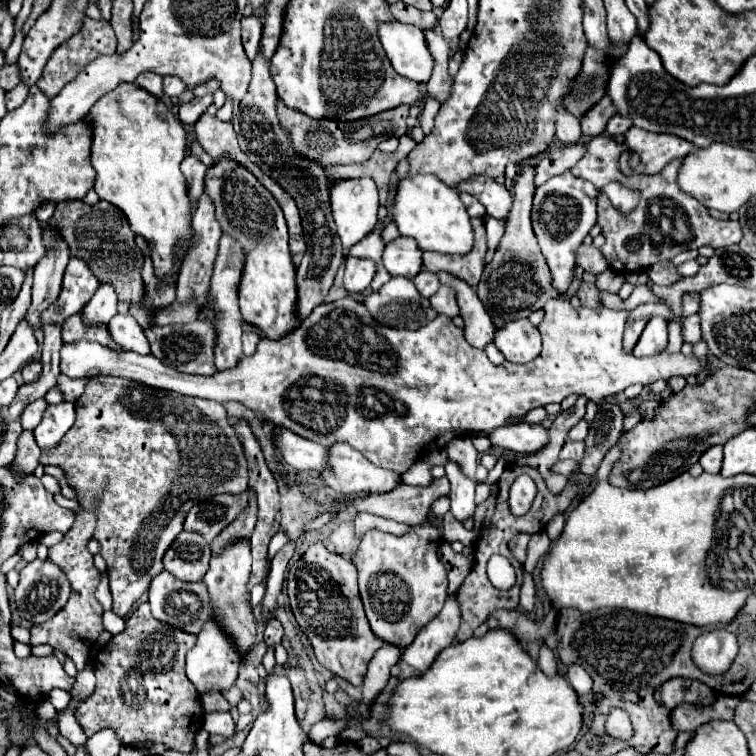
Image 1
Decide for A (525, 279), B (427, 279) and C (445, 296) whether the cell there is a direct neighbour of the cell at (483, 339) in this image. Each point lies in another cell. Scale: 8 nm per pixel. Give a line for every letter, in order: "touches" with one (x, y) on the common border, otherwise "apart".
A: touches (485, 309)
B: touches (438, 278)
C: touches (456, 295)

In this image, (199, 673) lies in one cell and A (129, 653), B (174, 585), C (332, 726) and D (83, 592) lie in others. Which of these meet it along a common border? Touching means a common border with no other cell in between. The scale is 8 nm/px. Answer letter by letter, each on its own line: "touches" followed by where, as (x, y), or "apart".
A: touches (185, 668)
B: touches (203, 626)
C: apart
D: apart

